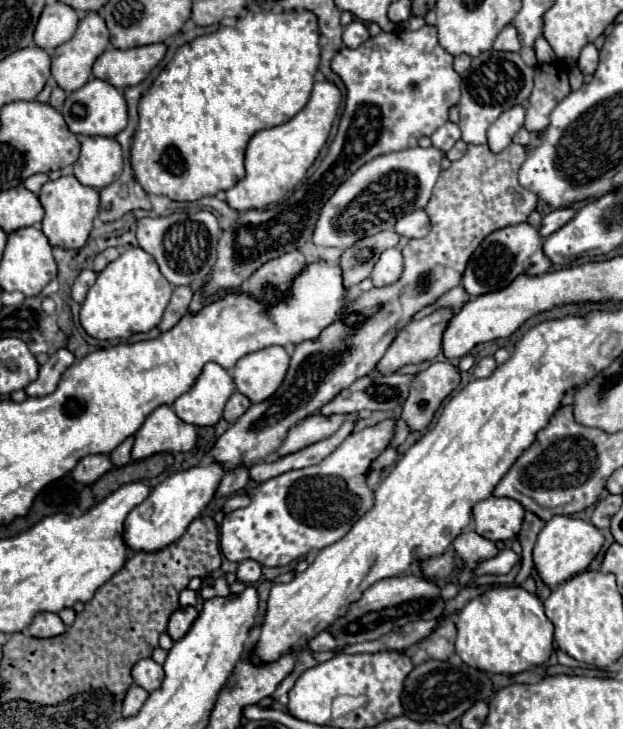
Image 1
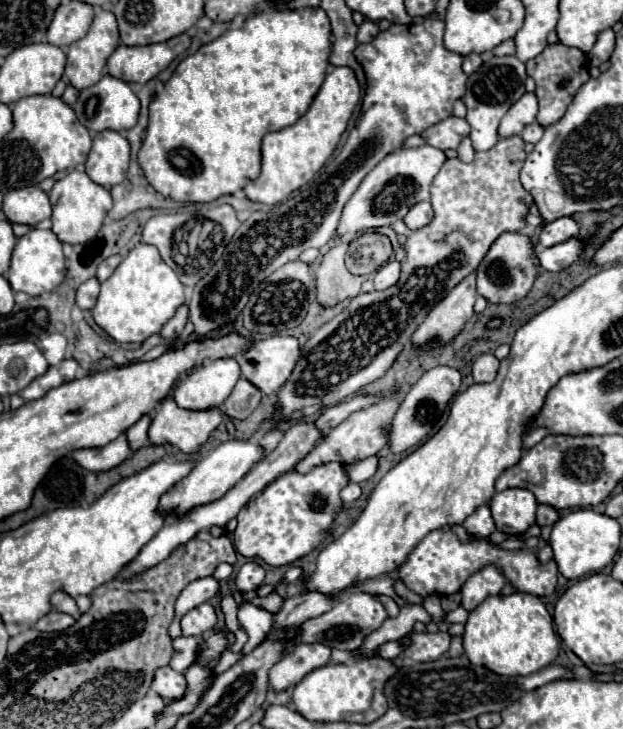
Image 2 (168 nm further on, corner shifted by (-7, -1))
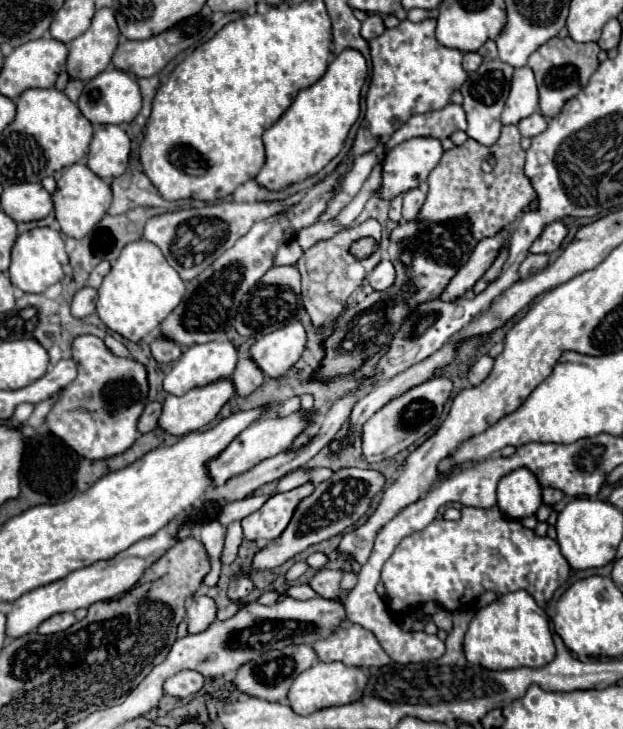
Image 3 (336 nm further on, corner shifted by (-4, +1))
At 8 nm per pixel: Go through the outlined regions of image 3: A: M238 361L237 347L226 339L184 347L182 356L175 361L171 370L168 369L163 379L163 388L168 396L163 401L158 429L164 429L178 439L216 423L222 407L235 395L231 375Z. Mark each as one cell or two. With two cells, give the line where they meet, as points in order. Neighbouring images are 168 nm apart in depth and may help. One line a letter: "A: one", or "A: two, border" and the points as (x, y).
A: two, border (230, 380), (219, 378), (203, 386), (196, 386), (180, 395), (168, 394)

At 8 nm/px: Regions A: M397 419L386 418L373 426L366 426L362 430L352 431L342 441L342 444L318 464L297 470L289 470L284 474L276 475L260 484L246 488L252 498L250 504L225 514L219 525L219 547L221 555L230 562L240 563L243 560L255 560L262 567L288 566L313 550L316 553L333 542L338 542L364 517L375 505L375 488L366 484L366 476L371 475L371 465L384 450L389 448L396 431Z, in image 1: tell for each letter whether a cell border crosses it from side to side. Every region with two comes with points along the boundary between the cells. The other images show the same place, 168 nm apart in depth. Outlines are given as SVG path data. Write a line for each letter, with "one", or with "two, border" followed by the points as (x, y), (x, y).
A: one

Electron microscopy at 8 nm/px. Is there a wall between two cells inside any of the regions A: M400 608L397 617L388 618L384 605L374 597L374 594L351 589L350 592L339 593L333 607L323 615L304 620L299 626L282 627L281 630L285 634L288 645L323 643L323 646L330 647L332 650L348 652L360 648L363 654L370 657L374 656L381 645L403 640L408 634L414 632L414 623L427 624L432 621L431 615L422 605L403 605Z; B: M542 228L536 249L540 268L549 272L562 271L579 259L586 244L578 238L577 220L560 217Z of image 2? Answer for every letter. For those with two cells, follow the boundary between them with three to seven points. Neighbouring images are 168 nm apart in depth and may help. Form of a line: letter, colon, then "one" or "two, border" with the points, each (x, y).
A: two, border (387, 617), (365, 638), (360, 647)
B: two, border (577, 238), (569, 238), (565, 242), (559, 242), (553, 246), (537, 247)

